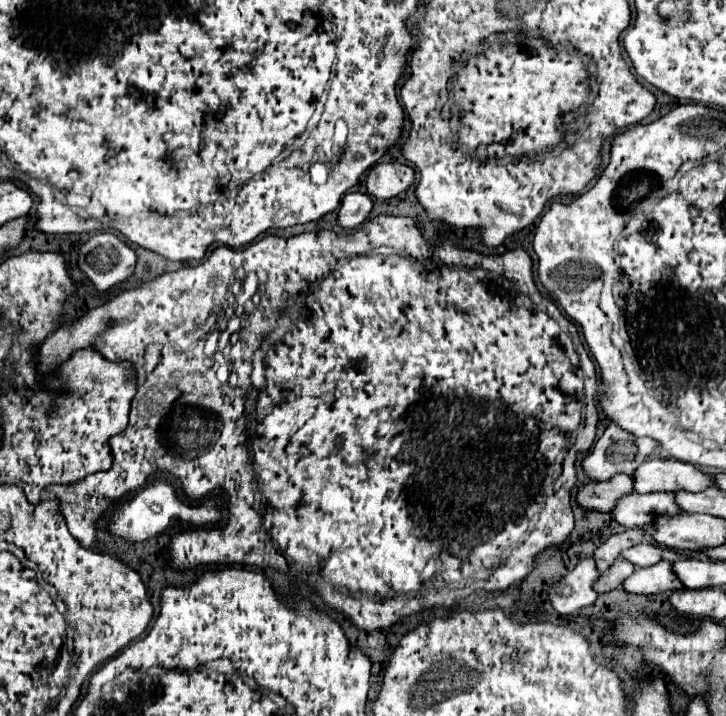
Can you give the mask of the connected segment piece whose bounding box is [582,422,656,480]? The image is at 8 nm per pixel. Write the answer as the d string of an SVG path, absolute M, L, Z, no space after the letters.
M612 422L582 458L582 468L592 480L632 474L632 470L654 450L656 442L652 438L636 438Z

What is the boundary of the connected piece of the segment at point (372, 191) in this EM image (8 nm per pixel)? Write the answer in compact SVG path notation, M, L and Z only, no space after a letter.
M400 162L376 164L366 178L368 194L376 200L390 200L414 182L414 170Z

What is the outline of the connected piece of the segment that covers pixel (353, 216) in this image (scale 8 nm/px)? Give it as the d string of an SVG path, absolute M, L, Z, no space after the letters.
M350 192L342 198L336 224L340 228L356 228L366 220L370 210L372 210L370 196L362 194L362 192Z

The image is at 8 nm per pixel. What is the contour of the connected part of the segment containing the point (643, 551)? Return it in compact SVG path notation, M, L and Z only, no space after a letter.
M636 544L632 548L626 548L620 552L620 558L628 560L630 564L634 564L636 568L644 568L644 566L652 566L660 560L670 560L674 562L674 558L686 558L684 554L676 552L676 550L668 550L666 546L656 546L656 544Z

